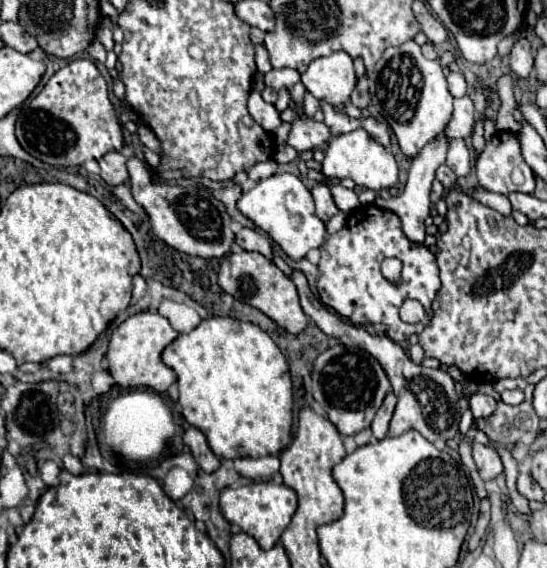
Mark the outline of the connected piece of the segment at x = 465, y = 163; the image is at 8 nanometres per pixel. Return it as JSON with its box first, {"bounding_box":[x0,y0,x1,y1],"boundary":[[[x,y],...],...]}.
{"bounding_box":[446,139,470,177],"boundary":[[[452,139],[452,141],[450,141],[446,165],[448,165],[458,177],[460,177],[460,175],[468,175],[468,171],[470,171],[470,153],[468,153],[468,147],[466,147],[464,139]]]}

